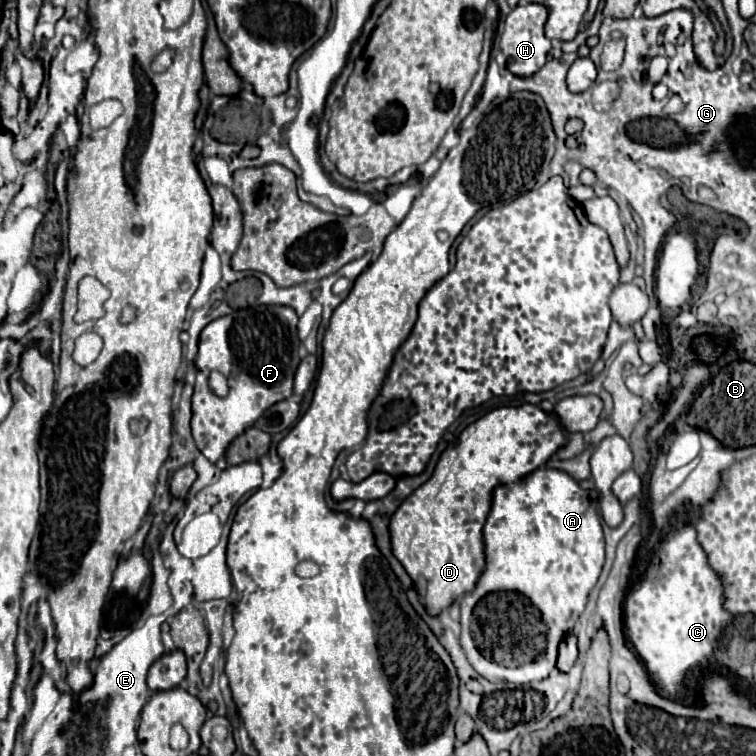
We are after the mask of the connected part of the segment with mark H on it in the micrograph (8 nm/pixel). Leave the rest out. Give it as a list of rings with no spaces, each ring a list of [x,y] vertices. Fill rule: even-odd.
[[[540,4],[516,6],[504,21],[504,31],[500,40],[500,52],[496,56],[498,66],[508,68],[516,76],[532,76],[546,64],[546,56],[551,50],[551,41],[544,36],[544,24],[548,18],[548,10]]]

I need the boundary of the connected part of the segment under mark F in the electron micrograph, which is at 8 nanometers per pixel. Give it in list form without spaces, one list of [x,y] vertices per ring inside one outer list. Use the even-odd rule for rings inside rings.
[[[256,306],[234,310],[206,324],[200,332],[196,366],[196,384],[192,394],[192,436],[198,450],[218,462],[226,452],[226,442],[252,426],[274,402],[292,396],[294,370],[298,368],[298,314],[290,306]],[[218,370],[228,380],[228,396],[220,398],[208,392],[208,372]]]

